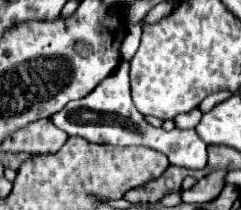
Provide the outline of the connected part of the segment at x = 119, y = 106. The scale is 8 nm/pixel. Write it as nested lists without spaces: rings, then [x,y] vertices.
[[[121,63],[117,70],[107,76],[87,98],[79,98],[75,102],[69,102],[63,110],[53,114],[49,120],[59,126],[69,136],[81,136],[95,144],[117,144],[117,146],[151,146],[153,150],[163,152],[169,158],[171,166],[183,166],[189,170],[201,170],[207,164],[207,144],[199,138],[195,130],[163,130],[153,128],[145,122],[145,118],[133,108],[130,91],[130,65]]]

